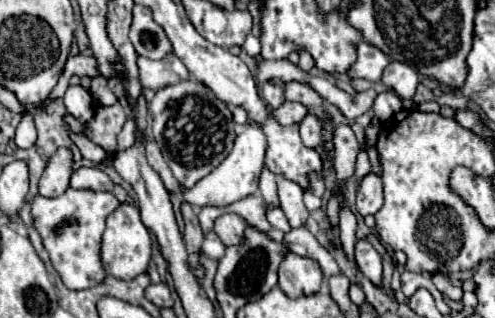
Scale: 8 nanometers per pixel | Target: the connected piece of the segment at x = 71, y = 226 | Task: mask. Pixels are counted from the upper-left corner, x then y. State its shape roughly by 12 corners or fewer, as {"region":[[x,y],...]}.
{"region":[[69,188],[31,204],[69,290],[103,282],[101,236],[121,202]]}

